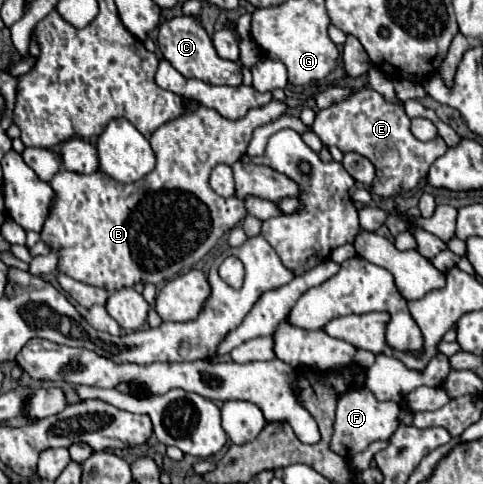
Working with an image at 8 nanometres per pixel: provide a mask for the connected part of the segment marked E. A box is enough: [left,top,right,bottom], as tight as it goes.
[246,88,446,196]

